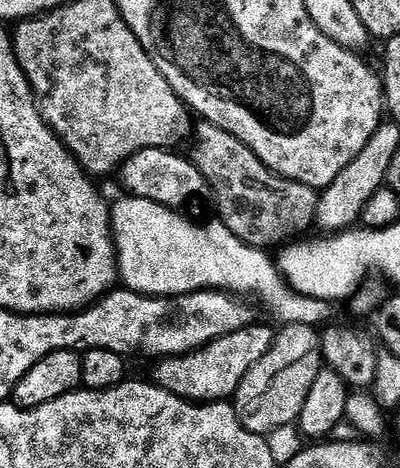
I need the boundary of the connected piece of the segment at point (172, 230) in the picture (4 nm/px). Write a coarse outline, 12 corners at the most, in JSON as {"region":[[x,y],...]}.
{"region":[[111,204],[129,291],[258,295],[285,324],[317,329],[335,302],[292,290],[267,250],[222,221]]}

